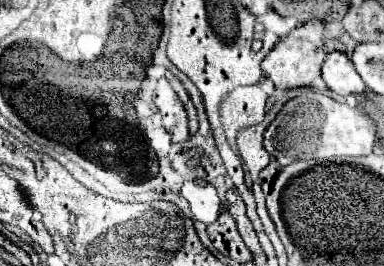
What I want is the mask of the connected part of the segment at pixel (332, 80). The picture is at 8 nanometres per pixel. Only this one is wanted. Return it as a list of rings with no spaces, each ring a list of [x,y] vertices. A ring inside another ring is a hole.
[[[330,52],[322,64],[322,78],[326,86],[340,94],[348,96],[354,92],[364,92],[364,80],[356,72],[350,56],[346,52]]]

